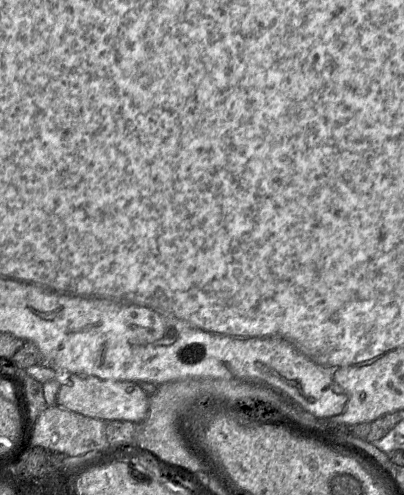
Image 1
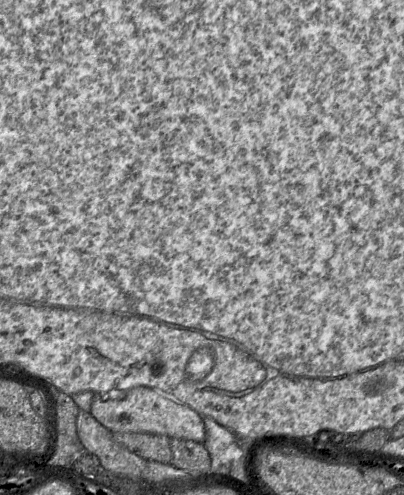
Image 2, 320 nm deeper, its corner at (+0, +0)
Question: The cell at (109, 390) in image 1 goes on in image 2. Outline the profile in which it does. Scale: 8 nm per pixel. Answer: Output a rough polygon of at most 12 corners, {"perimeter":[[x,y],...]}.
{"perimeter":[[139,386],[94,394],[90,414],[111,432],[203,443],[203,417]]}

